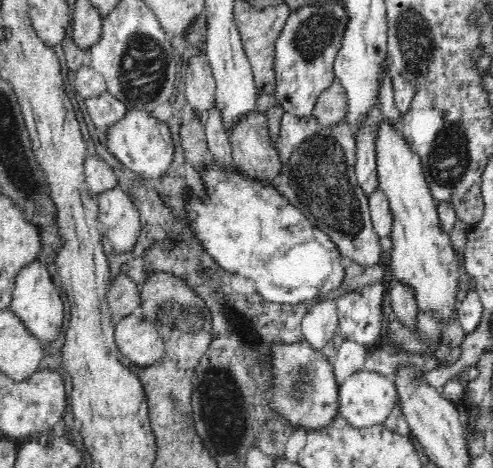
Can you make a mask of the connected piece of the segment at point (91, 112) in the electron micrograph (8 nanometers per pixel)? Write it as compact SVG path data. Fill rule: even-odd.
M106 91L98 97L86 100L86 110L92 122L96 124L96 128L104 131L112 124L116 124L118 120L122 120L128 108Z

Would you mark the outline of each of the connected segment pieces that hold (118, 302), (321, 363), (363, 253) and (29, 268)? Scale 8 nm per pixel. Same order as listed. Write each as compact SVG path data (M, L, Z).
M124 273L115 276L109 284L107 301L110 302L114 325L125 316L138 313L141 300L136 281Z
M305 342L288 344L284 352L278 354L278 374L280 374L280 388L278 394L272 392L270 409L278 411L286 417L296 428L304 428L306 432L317 431L327 427L338 414L339 384L335 379L333 365L320 350L313 350Z
M284 114L276 143L281 170L275 187L289 204L328 234L332 242L337 244L341 256L348 256L352 262L371 270L378 264L382 251L379 236L371 223L369 198L354 172L354 144L354 130L346 121L333 127L323 127L311 114L304 118Z
M38 260L30 262L23 270L20 270L19 274L16 274L9 306L9 309L16 313L18 318L21 318L21 322L29 330L29 333L44 345L60 336L64 322L64 302L60 298L60 291L54 284L46 270L46 265Z

